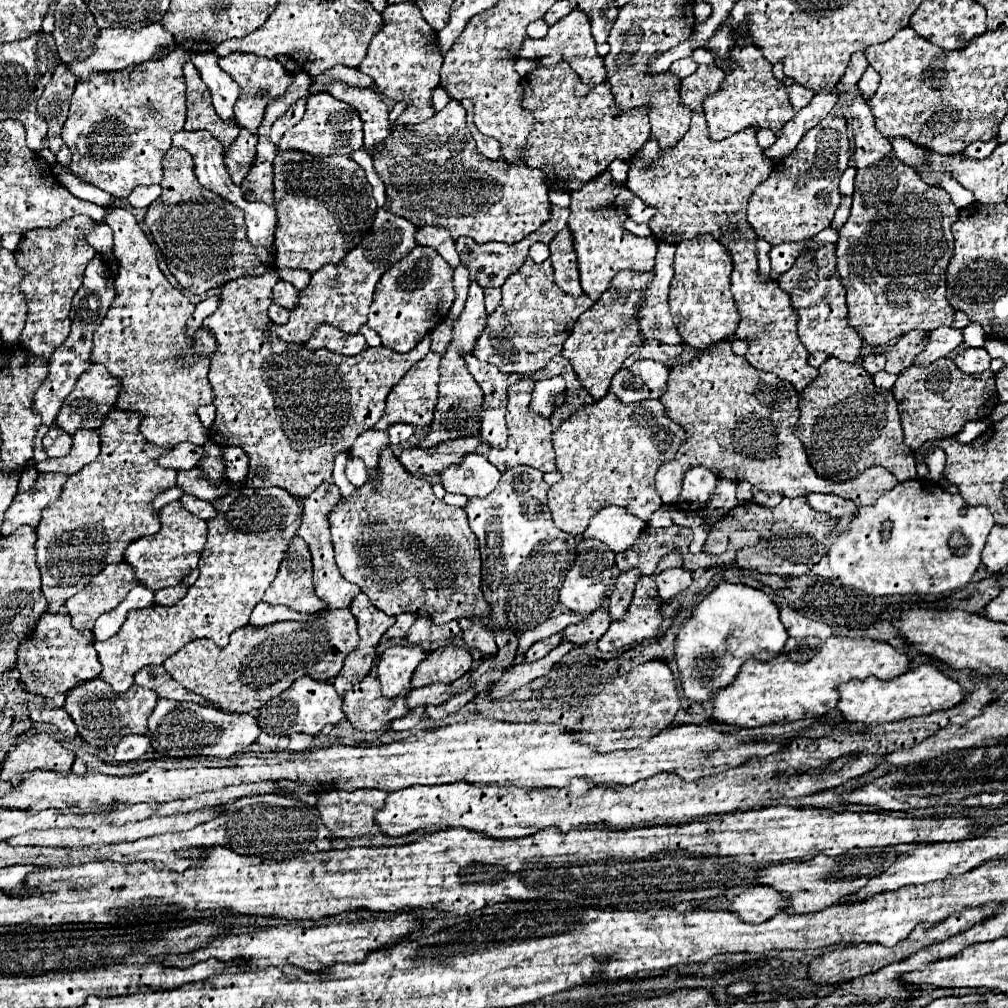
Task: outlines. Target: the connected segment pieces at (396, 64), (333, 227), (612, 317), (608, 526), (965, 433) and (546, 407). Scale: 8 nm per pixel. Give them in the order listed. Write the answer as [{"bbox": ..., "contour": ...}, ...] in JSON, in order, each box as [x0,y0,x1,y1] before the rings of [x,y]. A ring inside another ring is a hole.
[{"bbox":[358,2,442,126],"contour":[[[402,2],[402,4],[390,4],[382,12],[384,26],[378,30],[378,34],[370,40],[366,58],[358,66],[364,74],[372,76],[376,82],[376,88],[386,94],[392,100],[402,100],[404,94],[412,98],[412,106],[406,108],[404,114],[396,120],[398,126],[406,124],[418,124],[436,114],[432,106],[432,94],[440,80],[440,66],[442,66],[442,54],[436,46],[436,32],[430,30],[430,26],[424,22],[420,8],[414,6],[414,2]]]},{"bbox":[274,150,378,270],"contour":[[[296,150],[276,152],[274,196],[278,228],[274,232],[276,266],[320,270],[324,264],[338,264],[368,234],[378,210],[372,186],[362,166],[350,156],[312,156]]]},{"bbox":[562,272,652,400],"contour":[[[620,272],[612,278],[610,288],[602,294],[600,302],[596,302],[590,310],[586,310],[570,338],[564,342],[562,356],[570,360],[574,372],[582,380],[582,386],[590,392],[594,400],[600,400],[606,396],[608,386],[616,370],[620,370],[622,362],[640,348],[640,332],[636,330],[636,306],[640,304],[642,292],[646,284],[652,280],[652,272]]]},{"bbox":[582,506,646,552],"contour":[[[608,506],[596,514],[582,538],[596,538],[610,546],[614,552],[622,552],[640,536],[646,522],[620,510],[620,506]]]},{"bbox":[956,418,992,444],"contour":[[[986,418],[986,420],[974,420],[974,422],[968,422],[966,424],[966,428],[960,432],[960,434],[956,434],[956,438],[958,438],[958,442],[964,442],[964,444],[968,444],[968,442],[972,442],[972,440],[976,440],[988,426],[992,424],[992,420],[990,418]]]},{"bbox":[532,376,566,414],"contour":[[[562,376],[550,378],[550,380],[540,380],[536,382],[536,390],[532,394],[532,410],[536,410],[538,414],[552,414],[552,396],[560,394],[566,390],[566,380]]]}]

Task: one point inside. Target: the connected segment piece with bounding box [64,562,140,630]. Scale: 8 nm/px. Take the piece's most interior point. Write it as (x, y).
(108, 588)

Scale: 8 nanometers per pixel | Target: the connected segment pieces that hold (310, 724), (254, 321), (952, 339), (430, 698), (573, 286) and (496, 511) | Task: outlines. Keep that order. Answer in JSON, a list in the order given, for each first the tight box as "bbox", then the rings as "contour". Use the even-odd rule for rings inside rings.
[{"bbox":[258,676,344,736],"contour":[[[308,676],[298,678],[288,690],[284,690],[280,696],[272,698],[272,702],[266,702],[258,714],[262,732],[266,732],[270,736],[290,736],[294,732],[304,732],[304,734],[314,736],[326,724],[338,724],[340,720],[344,720],[342,698],[334,690],[334,686],[330,682],[316,682]]]},{"bbox":[178,270,430,500],"contour":[[[270,270],[264,276],[252,278],[242,276],[222,286],[220,290],[220,306],[214,314],[210,314],[202,328],[214,334],[216,338],[216,352],[210,358],[210,372],[208,380],[214,390],[214,406],[216,406],[216,420],[208,428],[208,440],[218,446],[240,446],[248,456],[248,474],[246,482],[225,481],[220,486],[214,486],[206,480],[205,474],[198,468],[178,471],[178,486],[184,488],[188,494],[216,500],[226,496],[230,490],[240,486],[250,488],[284,488],[296,498],[306,498],[324,482],[332,480],[334,458],[338,452],[350,452],[354,440],[364,430],[372,428],[380,416],[384,414],[386,396],[390,390],[400,382],[406,370],[422,360],[430,352],[430,336],[410,350],[408,354],[392,352],[384,346],[366,348],[358,356],[342,356],[334,354],[326,348],[310,350],[298,342],[284,342],[276,334],[268,332],[268,306],[272,304],[272,286],[278,282],[278,270]]]},{"bbox":[914,326,964,364],"contour":[[[938,326],[934,332],[930,332],[930,342],[928,342],[926,350],[918,354],[914,364],[928,364],[928,362],[934,362],[942,356],[948,356],[962,342],[964,342],[962,330],[956,330],[956,328],[950,328],[950,326]]]},{"bbox":[406,684,458,708],"contour":[[[432,684],[432,686],[422,686],[422,688],[412,688],[406,694],[406,706],[416,708],[416,706],[436,706],[446,702],[450,696],[454,696],[458,688],[454,684]]]},{"bbox":[550,228,582,296],"contour":[[[570,228],[560,230],[550,242],[550,262],[554,266],[554,282],[572,296],[582,296],[578,260]]]},{"bbox":[462,466,576,656],"contour":[[[516,466],[506,470],[496,490],[486,498],[472,498],[464,506],[472,532],[480,542],[482,552],[482,592],[490,604],[488,622],[468,620],[468,630],[462,630],[465,644],[472,649],[494,656],[497,645],[494,628],[502,630],[532,630],[550,614],[558,604],[558,590],[564,584],[568,570],[576,558],[574,536],[556,528],[552,514],[546,510],[548,484],[542,480],[542,472],[528,466]],[[534,524],[534,544],[530,544],[530,532]]]}]

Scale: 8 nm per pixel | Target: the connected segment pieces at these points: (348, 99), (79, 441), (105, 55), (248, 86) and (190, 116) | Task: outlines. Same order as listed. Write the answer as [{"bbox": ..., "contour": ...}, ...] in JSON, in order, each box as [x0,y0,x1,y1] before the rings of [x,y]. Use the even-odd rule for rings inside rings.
[{"bbox":[328,82,392,154],"contour":[[[332,82],[328,86],[328,94],[332,94],[336,100],[352,104],[360,112],[360,118],[364,122],[364,150],[368,154],[374,154],[374,148],[382,144],[392,130],[392,124],[388,120],[388,106],[380,94],[372,88],[360,90],[354,86],[344,86],[344,82]]]},{"bbox":[36,430,100,474],"contour":[[[78,430],[74,434],[74,444],[72,444],[72,450],[68,456],[52,460],[52,462],[38,462],[36,470],[72,474],[98,456],[98,444],[100,444],[98,430]]]},{"bbox":[70,24,172,80],"contour":[[[152,24],[146,26],[144,30],[130,30],[130,28],[106,28],[100,32],[100,36],[96,38],[94,44],[94,52],[90,58],[86,58],[84,62],[72,62],[70,72],[74,76],[78,76],[80,80],[88,80],[88,76],[92,72],[114,72],[114,70],[124,70],[128,66],[146,62],[152,58],[152,54],[160,48],[160,46],[170,46],[172,42],[172,34],[168,34],[168,30],[164,30],[160,24]]]},{"bbox":[220,54,292,98],"contour":[[[230,54],[220,58],[220,68],[228,72],[242,88],[242,94],[256,94],[256,90],[266,88],[270,98],[280,96],[288,82],[292,82],[292,74],[278,62],[260,58],[254,54]]]},{"bbox":[184,62,240,148],"contour":[[[192,62],[184,64],[184,80],[186,80],[186,108],[188,108],[184,130],[208,130],[224,144],[224,148],[228,148],[240,132],[238,124],[224,122],[216,114],[208,88],[204,86]]]}]

